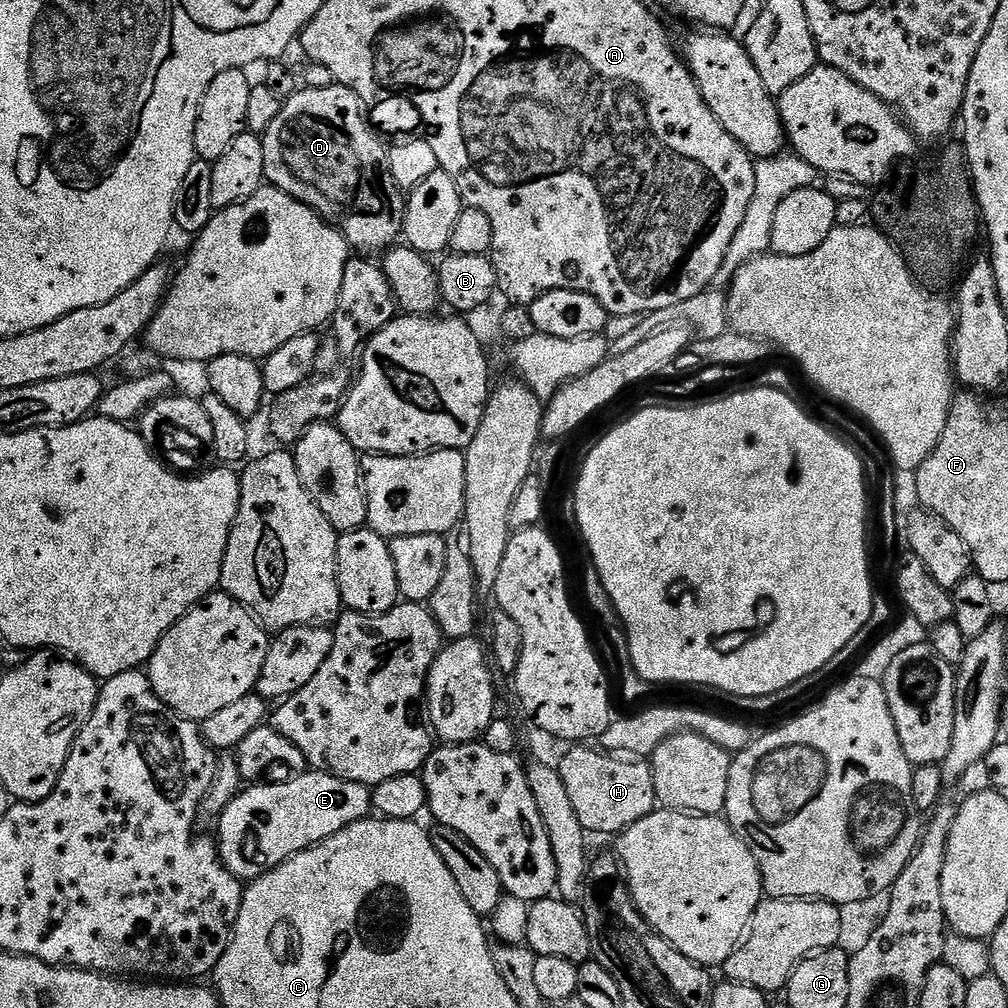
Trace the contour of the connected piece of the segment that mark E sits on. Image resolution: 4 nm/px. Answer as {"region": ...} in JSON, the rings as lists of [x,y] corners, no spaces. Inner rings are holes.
{"region":[[[305,770],[293,775],[285,784],[256,782],[239,791],[220,815],[218,825],[218,851],[224,867],[241,882],[257,880],[263,872],[276,868],[294,854],[320,844],[326,838],[338,834],[346,826],[365,819],[373,811],[369,785],[345,780],[343,775],[331,776],[328,772]]]}

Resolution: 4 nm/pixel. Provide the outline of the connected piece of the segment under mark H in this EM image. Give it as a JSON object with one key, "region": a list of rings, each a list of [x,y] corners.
{"region":[[[572,746],[558,771],[578,822],[588,834],[601,832],[604,836],[615,837],[634,826],[634,822],[657,811],[654,774],[647,759],[621,758],[603,750],[595,752],[592,746]]]}

